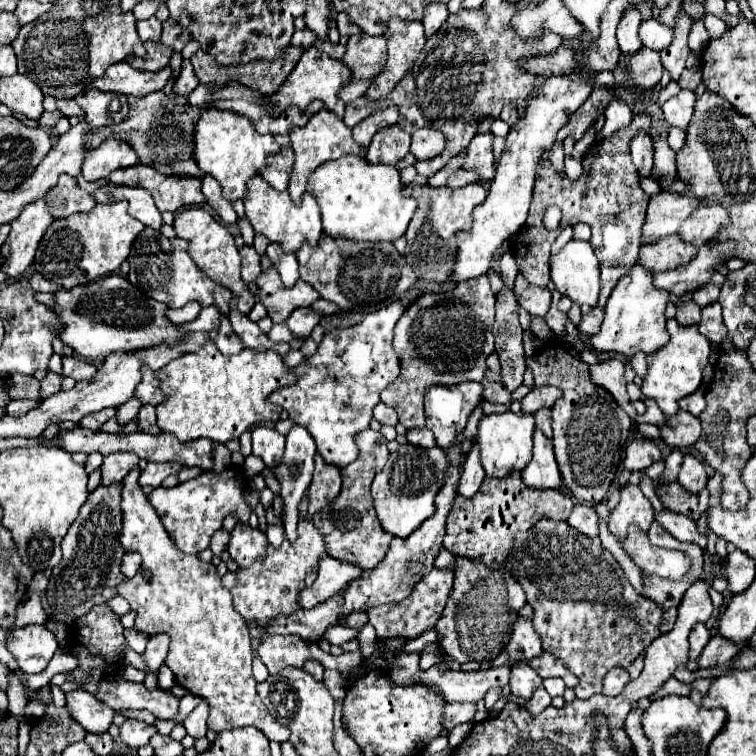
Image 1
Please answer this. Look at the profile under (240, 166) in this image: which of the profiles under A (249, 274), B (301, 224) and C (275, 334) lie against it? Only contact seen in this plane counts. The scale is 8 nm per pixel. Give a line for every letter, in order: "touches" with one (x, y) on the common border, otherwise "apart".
A: apart
B: touches (245, 186)
C: apart

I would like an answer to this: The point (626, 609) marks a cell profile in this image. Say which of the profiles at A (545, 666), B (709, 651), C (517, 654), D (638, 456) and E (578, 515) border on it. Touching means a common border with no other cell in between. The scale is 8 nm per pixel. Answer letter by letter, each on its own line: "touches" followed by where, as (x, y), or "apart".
A: touches (565, 666)
B: apart
C: touches (537, 634)
D: apart
E: touches (580, 530)

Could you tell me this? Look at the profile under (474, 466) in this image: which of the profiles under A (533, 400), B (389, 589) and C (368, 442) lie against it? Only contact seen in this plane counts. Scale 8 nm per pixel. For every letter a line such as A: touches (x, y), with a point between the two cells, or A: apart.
A: apart
B: touches (460, 474)
C: apart

